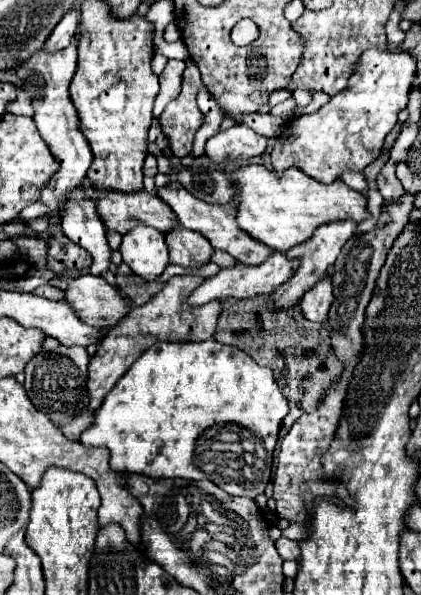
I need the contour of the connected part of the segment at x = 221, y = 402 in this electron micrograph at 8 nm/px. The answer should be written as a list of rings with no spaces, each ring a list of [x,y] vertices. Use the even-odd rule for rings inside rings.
[[[214,338],[210,340],[202,340],[202,342],[158,342],[152,348],[148,348],[146,352],[142,352],[142,356],[130,366],[130,370],[118,380],[118,384],[114,386],[114,390],[104,398],[102,406],[96,410],[96,418],[94,424],[84,430],[84,434],[80,436],[80,442],[86,446],[104,446],[110,450],[110,468],[118,470],[118,472],[138,472],[144,476],[152,476],[152,478],[188,478],[188,480],[212,480],[216,484],[222,486],[222,490],[226,490],[228,494],[236,494],[236,496],[248,496],[248,498],[256,498],[258,494],[264,492],[270,474],[272,474],[272,450],[276,446],[278,440],[278,430],[280,430],[280,422],[282,418],[288,414],[288,400],[282,396],[280,388],[274,382],[272,370],[258,366],[244,350],[236,348],[236,346],[226,346],[216,342]],[[216,422],[228,422],[228,424],[238,424],[248,428],[254,434],[260,434],[260,440],[264,444],[264,450],[254,450],[254,452],[218,452],[218,448],[210,446],[210,438],[206,434],[208,428],[216,426]]]

